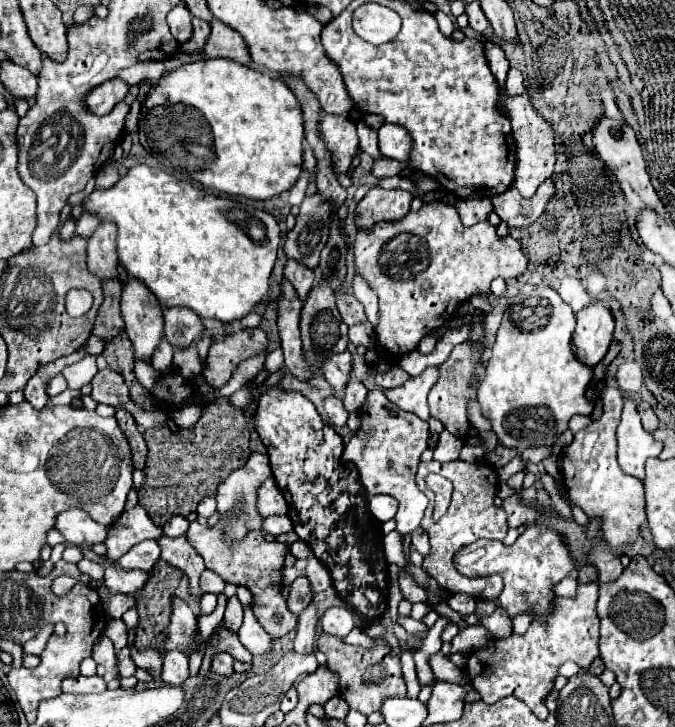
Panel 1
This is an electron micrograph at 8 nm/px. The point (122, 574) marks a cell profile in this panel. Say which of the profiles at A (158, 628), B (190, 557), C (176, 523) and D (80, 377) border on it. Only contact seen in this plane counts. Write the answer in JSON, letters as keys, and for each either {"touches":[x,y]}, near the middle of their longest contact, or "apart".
{"A":{"touches":[145,583]},"B":"apart","C":"apart","D":"apart"}

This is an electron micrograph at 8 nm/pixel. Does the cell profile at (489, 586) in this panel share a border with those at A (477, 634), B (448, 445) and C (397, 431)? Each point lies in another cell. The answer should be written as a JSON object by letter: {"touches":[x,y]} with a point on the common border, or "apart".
{"A":"apart","B":{"touches":[445,462]},"C":{"touches":[421,519]}}

